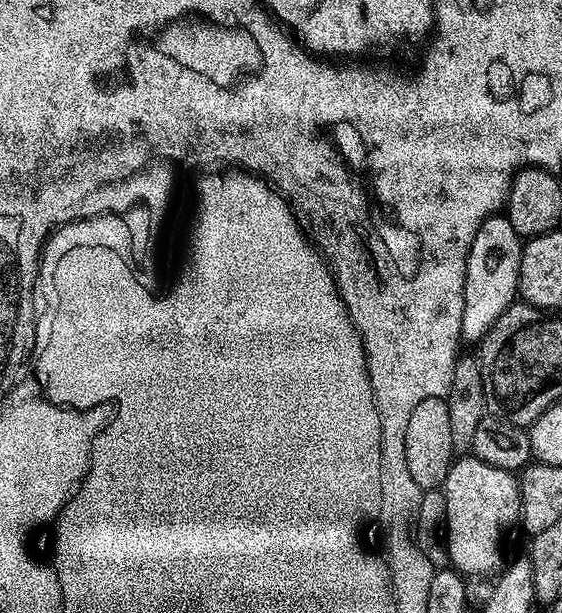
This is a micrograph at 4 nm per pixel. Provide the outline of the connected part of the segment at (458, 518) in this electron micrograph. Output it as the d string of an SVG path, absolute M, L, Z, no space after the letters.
M471 455L461 457L464 457L461 461L452 461L442 484L448 557L452 560L451 568L457 573L468 577L487 577L501 568L500 540L504 537L508 521L515 522L519 518L520 486L509 470L490 467Z

